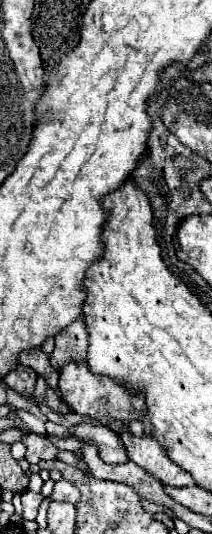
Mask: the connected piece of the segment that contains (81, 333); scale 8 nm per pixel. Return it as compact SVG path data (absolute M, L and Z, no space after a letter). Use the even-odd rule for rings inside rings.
M84 315L74 319L64 331L56 335L56 347L50 355L52 367L60 369L66 361L82 361L88 349L88 331L84 325Z

